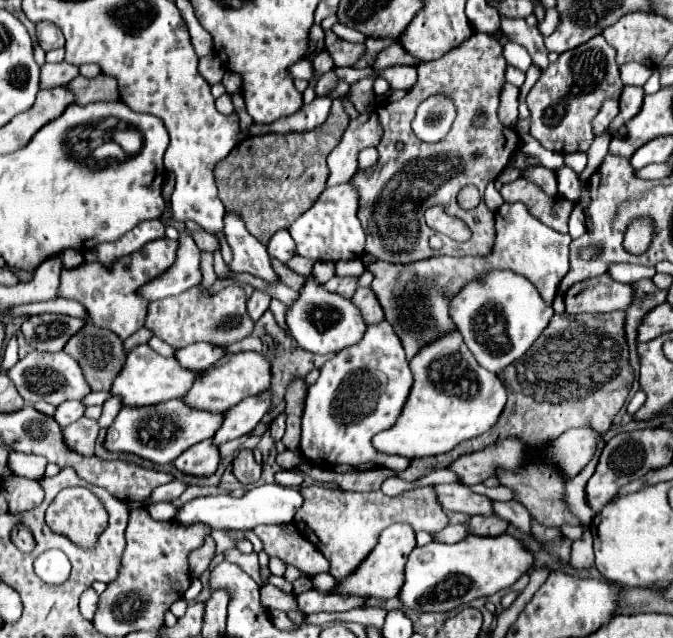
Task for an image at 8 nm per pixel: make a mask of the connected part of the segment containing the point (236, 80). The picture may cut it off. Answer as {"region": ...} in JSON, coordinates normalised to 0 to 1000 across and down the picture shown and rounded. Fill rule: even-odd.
{"region":[[[337,108],[330,130],[333,132],[337,144],[357,144],[360,136],[360,124],[355,116],[349,113],[340,113]]]}

